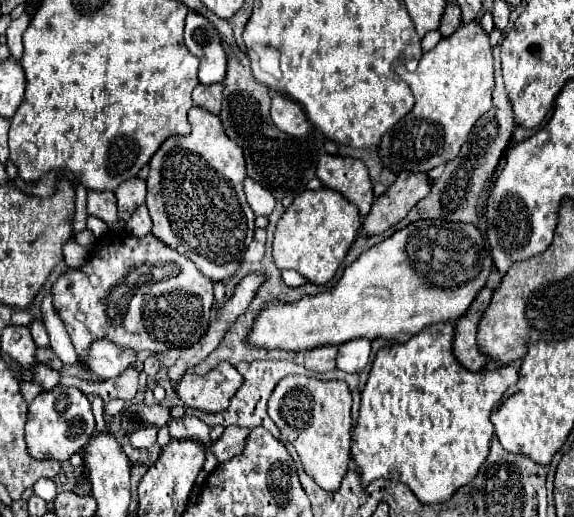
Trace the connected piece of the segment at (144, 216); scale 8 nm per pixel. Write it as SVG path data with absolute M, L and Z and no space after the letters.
M143 204L143 206L139 206L139 208L135 210L135 214L131 216L131 220L127 222L127 232L129 232L129 234L135 234L137 238L141 238L141 236L145 236L145 234L151 232L151 226L153 226L151 214L149 214L147 206Z

